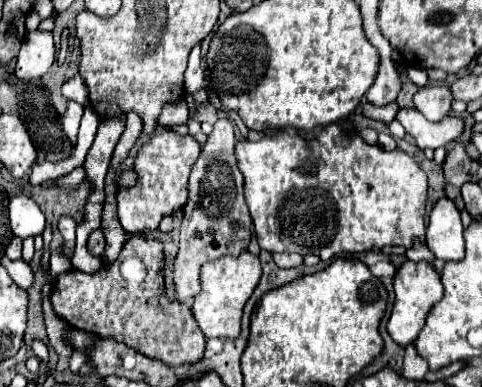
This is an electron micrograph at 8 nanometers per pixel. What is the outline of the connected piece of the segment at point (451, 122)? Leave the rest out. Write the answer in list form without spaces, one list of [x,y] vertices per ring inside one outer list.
[[[402,108],[398,112],[396,120],[416,140],[420,150],[426,150],[426,148],[436,150],[438,146],[446,146],[450,140],[460,136],[460,132],[464,128],[460,118],[446,116],[440,122],[430,122],[416,108]]]

